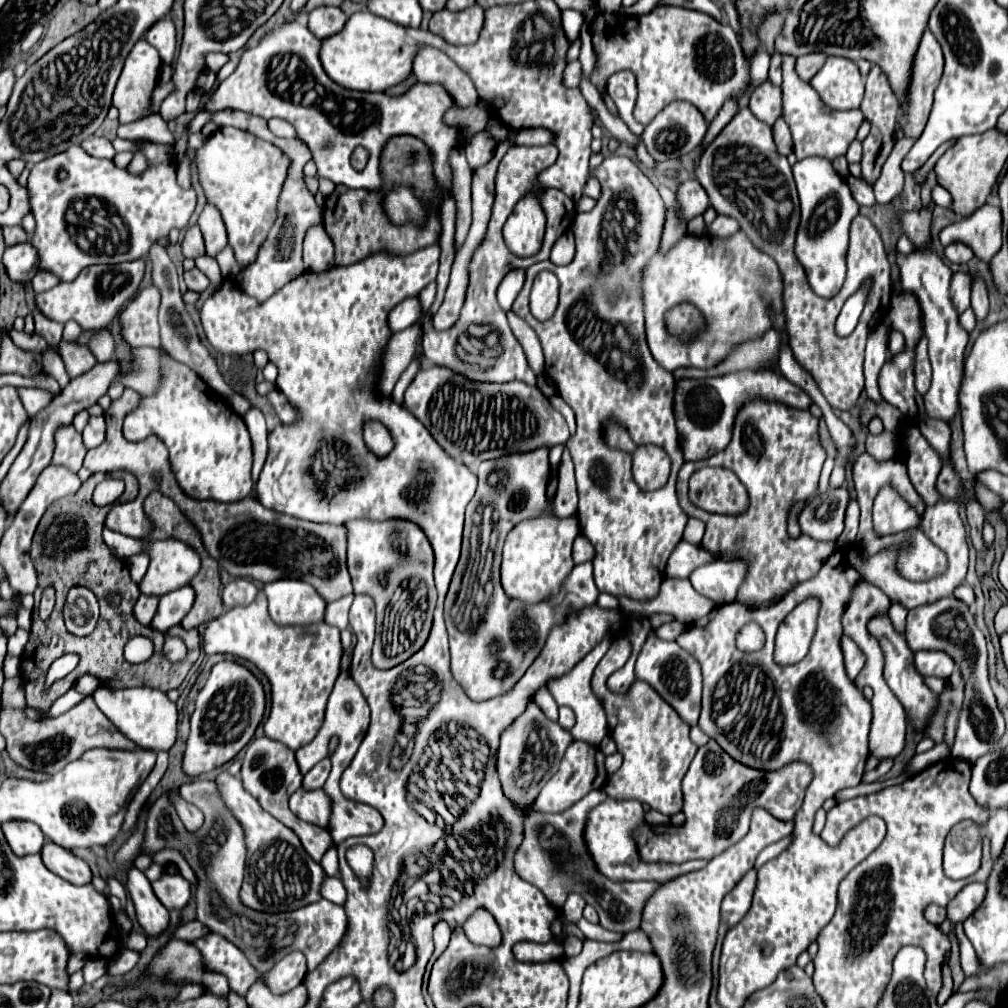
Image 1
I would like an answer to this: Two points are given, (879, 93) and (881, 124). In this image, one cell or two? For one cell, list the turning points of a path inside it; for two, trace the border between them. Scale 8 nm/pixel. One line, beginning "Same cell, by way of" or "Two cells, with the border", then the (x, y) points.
Same cell, by way of (878, 109)

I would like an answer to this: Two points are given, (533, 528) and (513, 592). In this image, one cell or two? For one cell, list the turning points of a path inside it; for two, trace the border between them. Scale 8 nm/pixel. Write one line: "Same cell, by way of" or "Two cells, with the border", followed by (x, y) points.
Same cell, by way of (515, 592)

